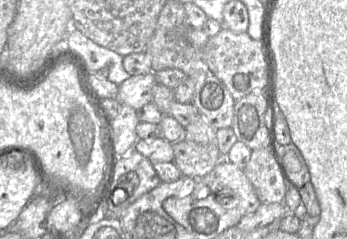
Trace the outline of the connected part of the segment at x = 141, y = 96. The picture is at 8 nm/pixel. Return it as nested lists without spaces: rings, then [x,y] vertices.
[[[155,73],[130,76],[118,86],[119,103],[132,107],[136,111],[152,102],[152,89],[156,84]]]

